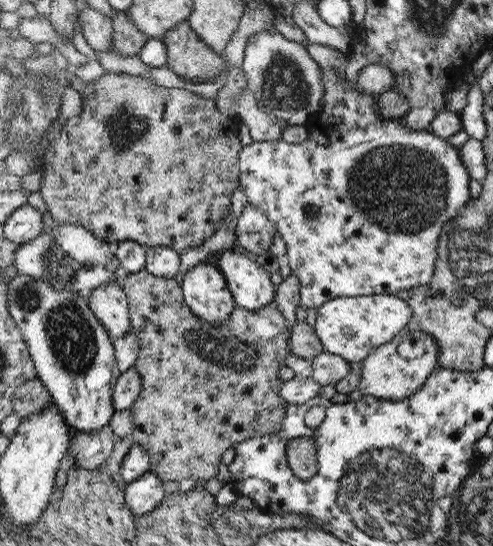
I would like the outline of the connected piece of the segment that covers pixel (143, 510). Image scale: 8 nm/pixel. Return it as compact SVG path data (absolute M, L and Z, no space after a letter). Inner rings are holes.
M153 470L146 472L140 480L128 484L127 501L138 518L154 512L166 497L164 480Z

